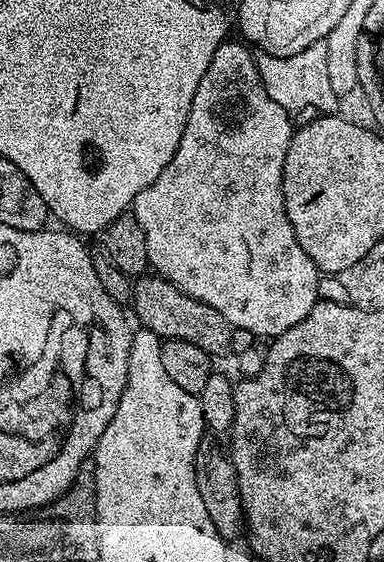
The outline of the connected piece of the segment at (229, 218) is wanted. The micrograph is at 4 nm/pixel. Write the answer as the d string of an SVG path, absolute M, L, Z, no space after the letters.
M224 41L216 48L212 64L208 64L208 72L204 72L200 88L192 96L192 112L188 112L188 124L184 124L176 156L136 196L132 212L140 220L140 228L144 228L146 255L157 277L216 308L235 330L247 330L259 339L273 340L300 324L319 302L320 271L308 252L300 248L284 204L284 156L288 156L295 123L290 123L290 111L280 108L268 96L251 47L234 41Z

